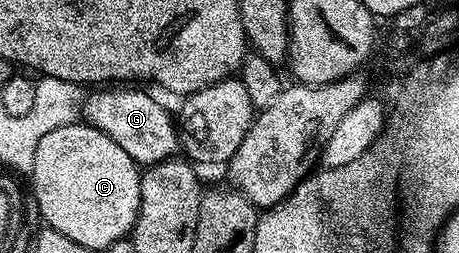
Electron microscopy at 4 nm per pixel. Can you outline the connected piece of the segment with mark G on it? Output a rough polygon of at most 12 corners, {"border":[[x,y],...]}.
{"border":[[92,90],[82,122],[140,165],[172,158],[179,132],[153,96]]}

